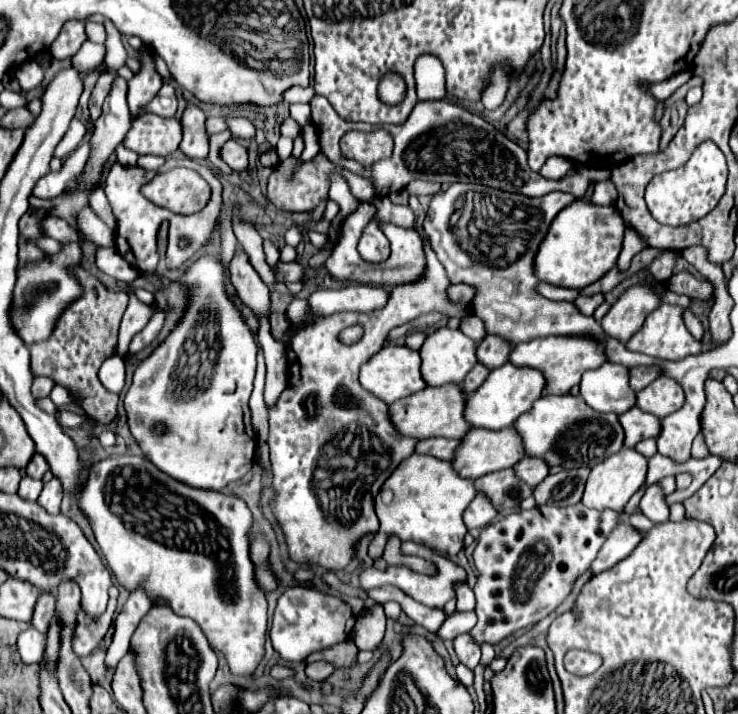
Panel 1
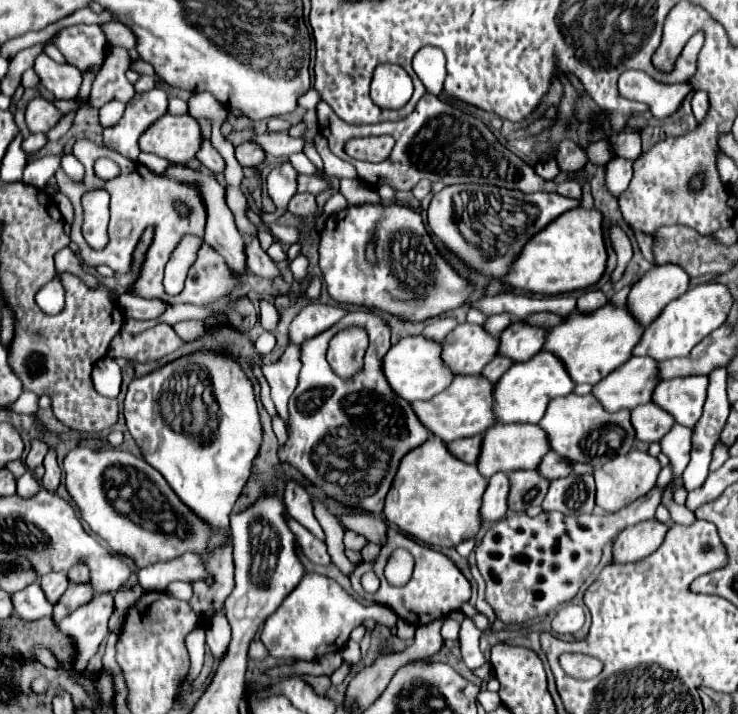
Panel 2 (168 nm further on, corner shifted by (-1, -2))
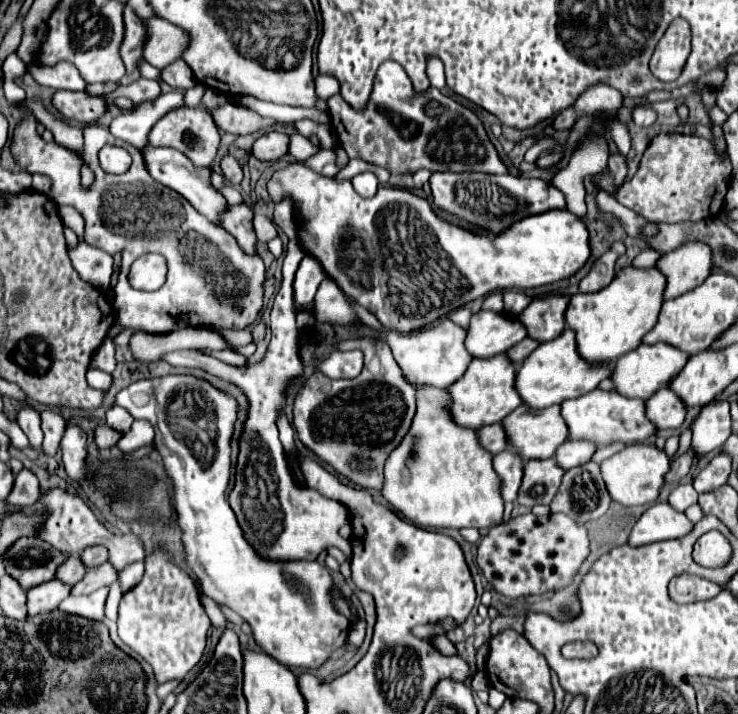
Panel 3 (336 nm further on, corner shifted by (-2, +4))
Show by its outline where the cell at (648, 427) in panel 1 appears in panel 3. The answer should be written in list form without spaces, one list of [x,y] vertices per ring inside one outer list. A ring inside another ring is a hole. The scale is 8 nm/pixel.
[[[665,387],[657,391],[657,395],[647,399],[647,413],[647,417],[657,425],[657,429],[677,429],[685,421],[687,407],[669,387]]]

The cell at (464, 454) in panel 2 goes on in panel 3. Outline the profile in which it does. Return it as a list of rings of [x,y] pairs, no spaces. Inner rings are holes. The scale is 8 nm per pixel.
[[[501,423],[485,425],[485,427],[481,427],[481,429],[477,431],[477,435],[479,435],[479,443],[481,443],[489,453],[493,453],[493,455],[497,455],[497,453],[501,453],[503,449],[509,447],[509,443],[507,443],[507,433],[505,433],[505,429],[503,429]]]

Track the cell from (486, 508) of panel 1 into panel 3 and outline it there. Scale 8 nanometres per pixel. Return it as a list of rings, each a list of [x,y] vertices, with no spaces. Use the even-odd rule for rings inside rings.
[[[505,449],[505,451],[501,451],[501,455],[495,455],[493,467],[503,479],[501,495],[505,501],[517,499],[517,489],[519,489],[521,477],[523,477],[523,465],[525,465],[525,461],[515,449]]]

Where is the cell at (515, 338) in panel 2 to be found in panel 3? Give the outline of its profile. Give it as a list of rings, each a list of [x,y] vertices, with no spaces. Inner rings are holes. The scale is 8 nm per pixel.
[[[547,295],[531,301],[531,305],[519,315],[519,321],[529,329],[529,337],[545,343],[561,335],[565,329],[565,307],[569,305],[569,299],[569,295]]]

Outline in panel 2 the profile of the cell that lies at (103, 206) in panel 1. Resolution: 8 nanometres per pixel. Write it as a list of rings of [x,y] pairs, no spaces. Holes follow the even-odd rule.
[[[62,155],[62,169],[74,181],[82,181],[84,179],[84,167],[74,155]]]

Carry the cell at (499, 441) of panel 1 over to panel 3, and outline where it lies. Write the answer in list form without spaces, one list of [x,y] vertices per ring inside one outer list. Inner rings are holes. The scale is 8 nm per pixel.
[[[519,405],[507,415],[503,427],[509,437],[509,447],[517,449],[525,459],[553,457],[557,447],[567,439],[559,405],[545,411],[529,411],[529,407]]]

